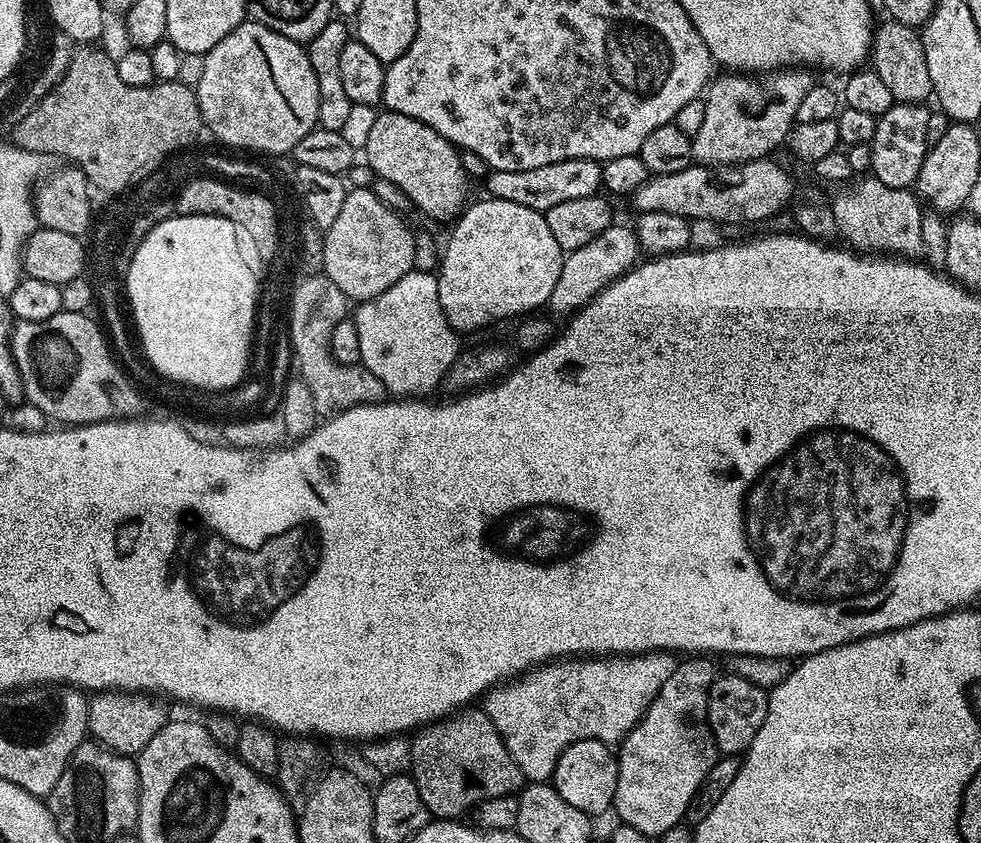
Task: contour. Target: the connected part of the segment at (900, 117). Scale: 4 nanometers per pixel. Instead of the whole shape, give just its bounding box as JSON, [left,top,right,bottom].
[871,103,932,189]

